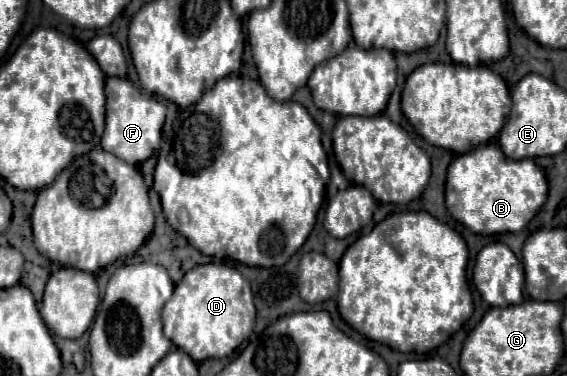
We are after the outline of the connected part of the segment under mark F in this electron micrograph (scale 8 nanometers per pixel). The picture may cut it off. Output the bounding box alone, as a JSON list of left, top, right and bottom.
[101,77,166,165]

